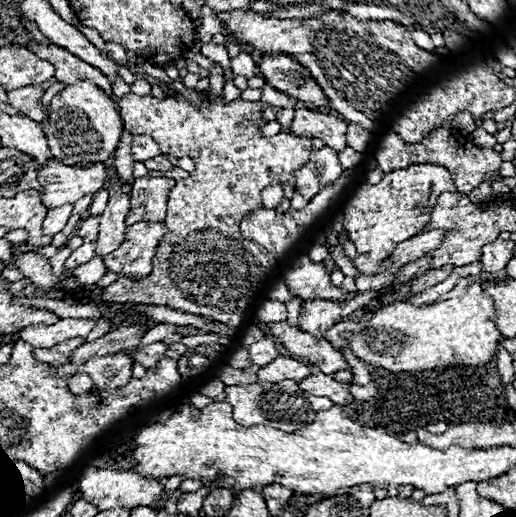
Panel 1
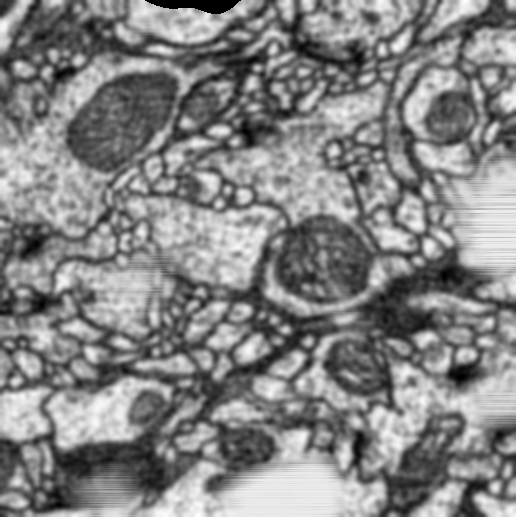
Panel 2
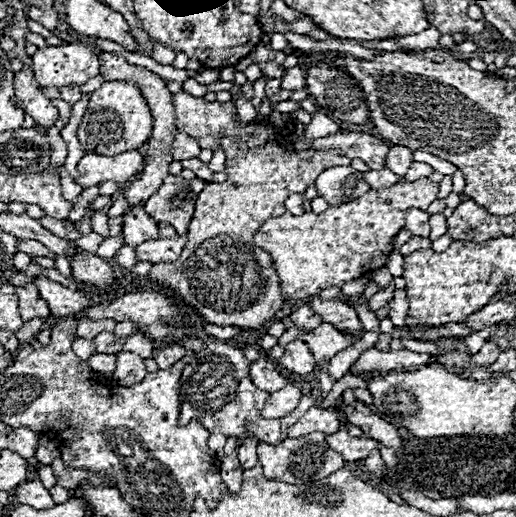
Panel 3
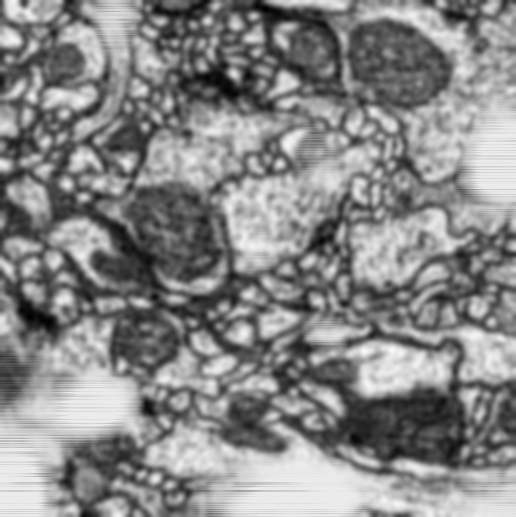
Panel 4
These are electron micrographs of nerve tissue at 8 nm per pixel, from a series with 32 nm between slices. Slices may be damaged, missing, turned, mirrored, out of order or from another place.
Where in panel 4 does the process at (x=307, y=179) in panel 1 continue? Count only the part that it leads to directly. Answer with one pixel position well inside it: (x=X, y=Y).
(x=303, y=146)

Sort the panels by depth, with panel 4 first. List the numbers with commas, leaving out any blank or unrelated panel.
4, 3, 2, 1

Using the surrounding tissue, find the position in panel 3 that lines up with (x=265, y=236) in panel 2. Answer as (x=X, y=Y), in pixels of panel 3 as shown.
(x=277, y=248)

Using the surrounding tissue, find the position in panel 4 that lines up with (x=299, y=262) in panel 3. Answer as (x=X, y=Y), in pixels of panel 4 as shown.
(x=256, y=231)

